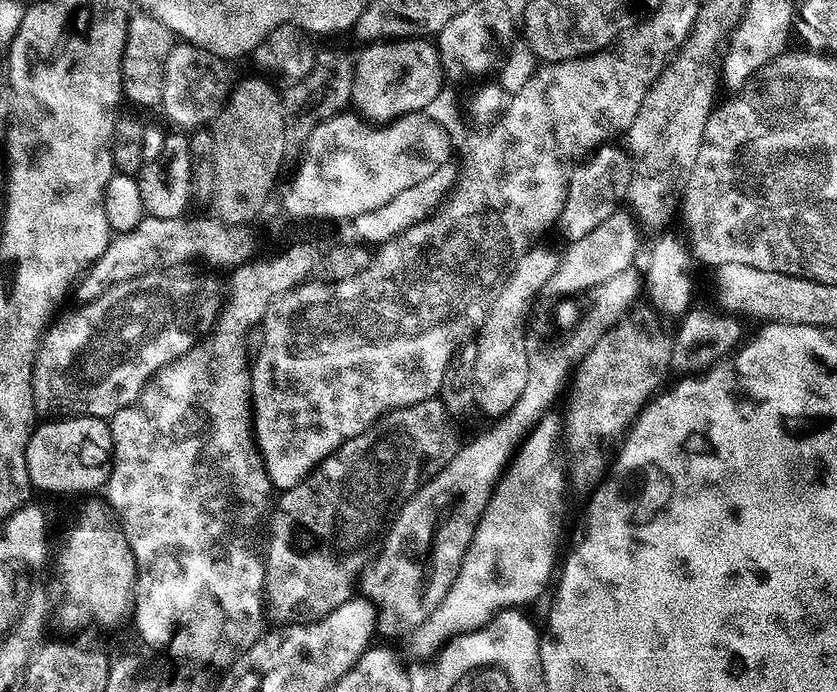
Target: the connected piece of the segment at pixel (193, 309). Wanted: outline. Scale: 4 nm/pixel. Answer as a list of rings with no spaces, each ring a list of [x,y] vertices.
[[[183,267],[161,268],[158,272],[147,272],[141,276],[130,278],[126,282],[114,285],[113,288],[105,288],[103,294],[94,298],[94,302],[80,304],[77,312],[69,314],[65,320],[58,324],[53,323],[48,331],[45,331],[37,349],[36,361],[32,364],[32,389],[34,390],[34,402],[37,413],[44,418],[63,418],[66,416],[99,416],[111,418],[118,414],[126,406],[130,406],[142,394],[149,380],[168,364],[182,358],[189,350],[196,347],[198,341],[209,335],[215,328],[222,307],[222,288],[212,276],[203,276],[200,272],[183,272]]]

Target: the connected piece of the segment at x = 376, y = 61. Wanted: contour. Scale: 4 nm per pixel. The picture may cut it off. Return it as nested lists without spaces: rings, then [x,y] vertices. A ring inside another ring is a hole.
[[[428,38],[372,42],[355,57],[351,103],[369,121],[387,122],[400,116],[420,114],[445,87],[446,77],[440,65],[435,43]]]

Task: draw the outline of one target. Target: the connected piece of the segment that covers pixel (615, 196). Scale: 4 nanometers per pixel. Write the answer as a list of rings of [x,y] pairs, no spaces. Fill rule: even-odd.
[[[601,146],[595,149],[587,159],[580,162],[585,162],[585,164],[577,163],[569,171],[568,189],[558,221],[558,227],[564,231],[565,241],[571,242],[578,238],[586,238],[590,230],[602,226],[602,222],[606,222],[606,218],[610,218],[610,214],[618,210],[619,204],[616,203],[627,193],[628,183],[632,177],[628,153],[623,147],[612,147],[616,146]]]

